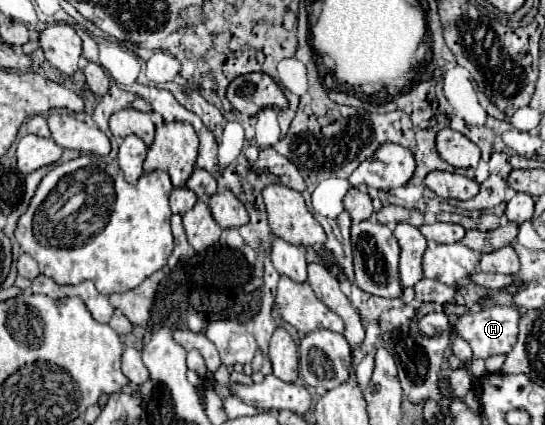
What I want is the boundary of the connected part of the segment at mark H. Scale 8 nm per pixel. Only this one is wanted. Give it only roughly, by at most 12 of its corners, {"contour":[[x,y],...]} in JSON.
{"contour":[[493,306],[457,318],[473,358],[509,352],[523,310]]}

